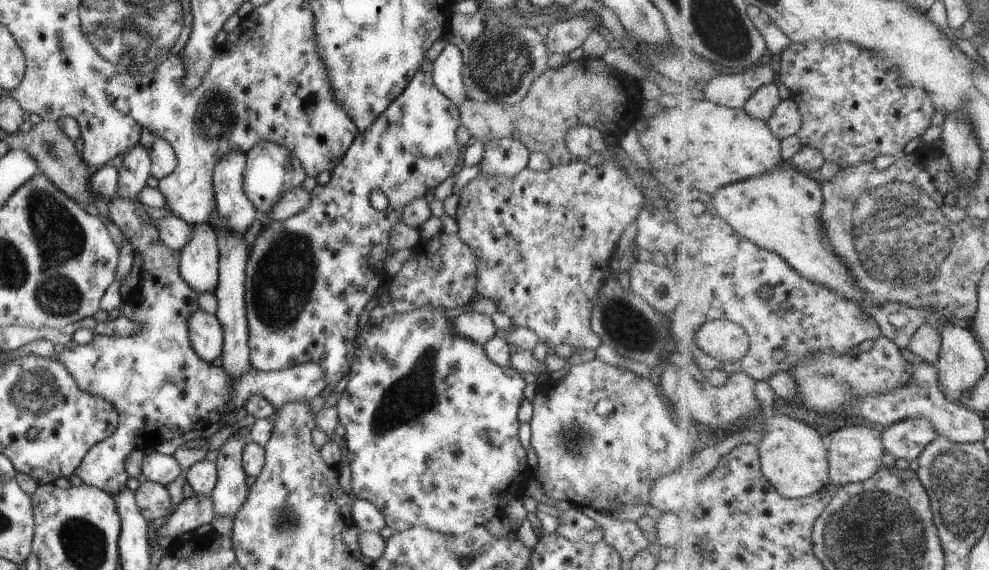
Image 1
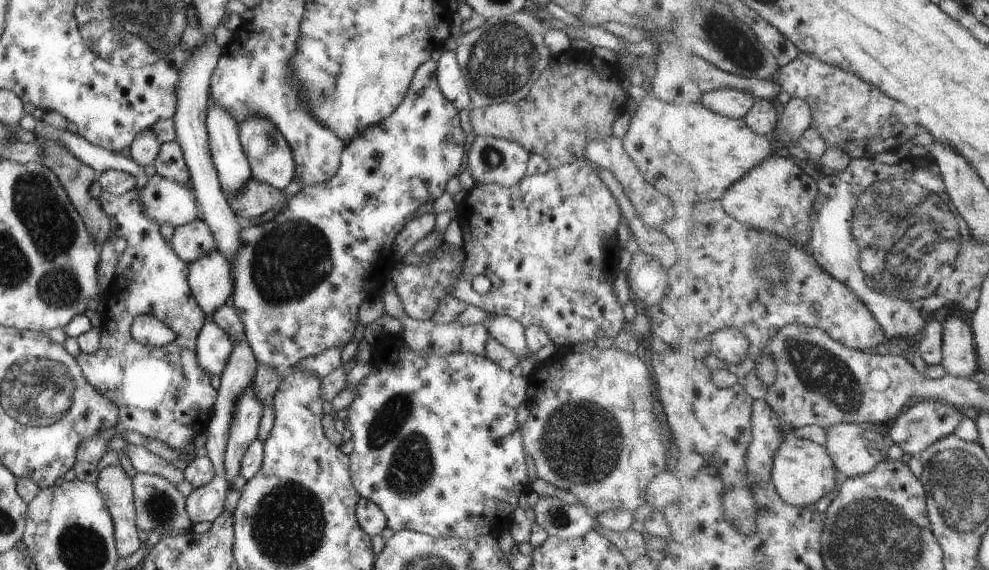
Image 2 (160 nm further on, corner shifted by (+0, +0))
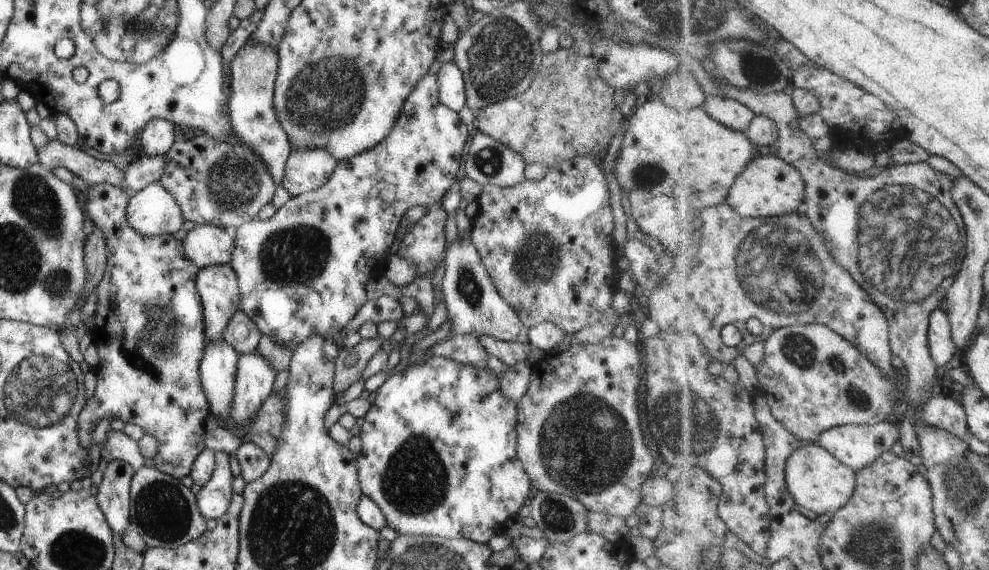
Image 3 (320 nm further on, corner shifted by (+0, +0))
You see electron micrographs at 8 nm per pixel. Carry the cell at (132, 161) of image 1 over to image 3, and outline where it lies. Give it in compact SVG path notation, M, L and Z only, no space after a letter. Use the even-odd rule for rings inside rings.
M151 119L142 128L137 148L141 148L145 156L164 155L176 141L174 126L175 124L168 120Z

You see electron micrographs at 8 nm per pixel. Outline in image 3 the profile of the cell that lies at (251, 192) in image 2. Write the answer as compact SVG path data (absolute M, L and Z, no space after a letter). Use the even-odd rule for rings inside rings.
M231 131L226 141L216 141L207 134L196 134L191 140L176 140L164 156L164 169L159 177L161 186L171 193L180 208L182 219L190 220L195 225L213 225L231 232L238 226L256 218L257 212L271 200L274 180L264 167L259 157L245 146Z

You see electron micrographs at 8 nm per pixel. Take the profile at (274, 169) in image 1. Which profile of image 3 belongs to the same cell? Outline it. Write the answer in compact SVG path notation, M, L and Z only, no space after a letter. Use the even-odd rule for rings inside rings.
M245 42L245 44L236 52L236 55L230 60L229 74L230 82L228 88L230 89L230 97L228 98L228 117L230 122L230 130L236 134L236 137L245 145L248 146L248 149L252 150L252 153L256 154L256 157L259 157L259 160L262 162L264 167L267 167L268 173L271 175L271 178L274 180L276 185L280 184L284 175L284 166L287 160L287 157L290 155L290 142L287 138L285 132L281 128L279 122L277 122L276 114L274 111L274 106L272 105L272 94L274 91L274 80L277 74L277 63L278 56L276 50L273 50L269 45L264 45L263 43L251 43Z

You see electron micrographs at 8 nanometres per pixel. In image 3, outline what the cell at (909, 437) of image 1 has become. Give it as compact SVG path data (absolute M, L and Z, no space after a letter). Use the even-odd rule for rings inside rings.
M946 392L935 395L928 402L922 419L928 425L948 430L951 434L963 440L970 431L964 406L953 397L949 398Z

